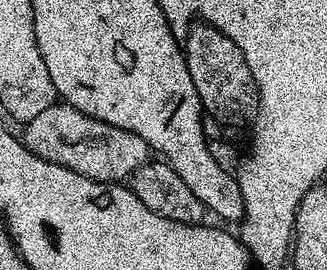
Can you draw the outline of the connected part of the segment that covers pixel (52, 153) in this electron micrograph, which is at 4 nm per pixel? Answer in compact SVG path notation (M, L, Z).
M54 104L45 108L40 115L27 120L22 128L24 130L23 134L21 133L21 141L34 154L50 162L67 166L73 172L98 182L119 184L130 179L131 175L137 172L137 168L144 166L153 154L151 147L145 144L145 140L141 140L141 136L137 136L133 132L125 132L125 128L113 128L113 124L105 124L101 120L66 104Z

